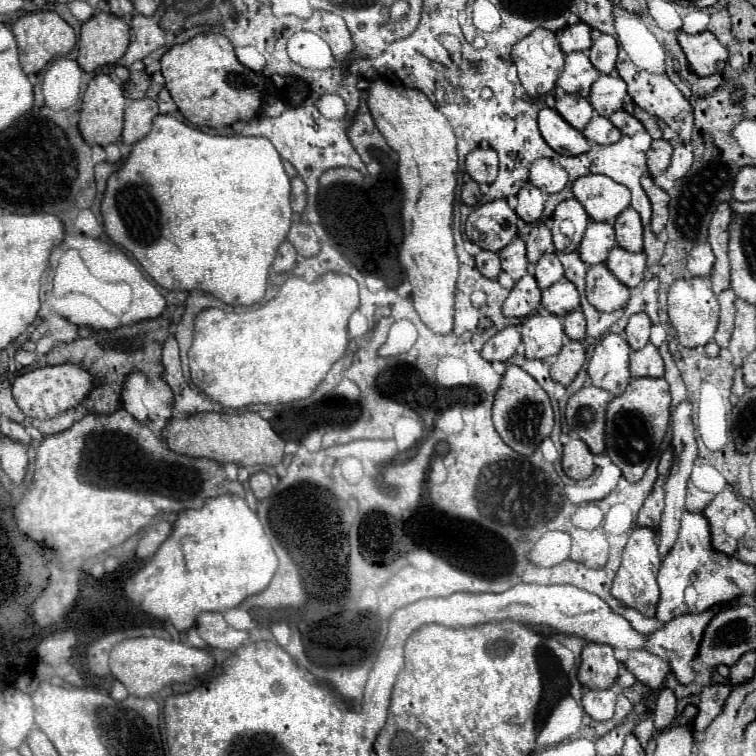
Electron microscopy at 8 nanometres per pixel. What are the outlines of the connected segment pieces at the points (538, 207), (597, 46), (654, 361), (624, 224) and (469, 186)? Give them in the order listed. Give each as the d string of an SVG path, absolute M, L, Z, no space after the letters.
M527 182L517 194L517 208L515 208L515 212L519 214L521 220L531 224L531 222L537 222L541 218L543 204L545 204L545 192Z
M601 34L593 46L589 48L589 60L591 64L603 72L603 74L611 74L611 70L615 68L615 60L617 60L617 40L609 34Z
M647 344L641 350L635 350L631 354L631 376L661 378L663 370L665 370L663 368L663 358L653 344Z
M627 208L623 210L617 220L613 222L615 232L617 232L617 242L621 248L629 252L641 252L643 250L643 226L641 226L641 216L633 210Z
M473 180L465 182L465 184L463 184L463 188L461 188L461 200L463 200L467 206L475 206L475 204L479 202L479 198L481 198L479 184L477 184L477 182L473 182Z

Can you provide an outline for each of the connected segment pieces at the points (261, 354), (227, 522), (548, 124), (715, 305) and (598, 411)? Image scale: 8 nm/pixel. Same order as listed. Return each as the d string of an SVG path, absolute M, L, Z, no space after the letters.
M327 272L315 282L291 276L279 288L279 294L265 306L247 312L223 312L207 308L195 316L195 336L189 348L191 382L225 408L245 408L251 404L287 404L309 398L329 368L345 354L349 336L347 320L359 308L359 286L347 274Z
M239 496L209 498L199 510L185 510L171 536L151 560L125 582L127 598L153 618L171 622L179 632L195 628L201 612L227 612L247 596L263 592L277 570L277 556L257 518Z
M543 108L539 112L539 130L545 142L557 152L557 154L569 154L577 156L589 150L589 140L573 128L569 122L563 120L563 116L553 108Z
M683 278L677 280L669 290L669 302L667 302L667 314L677 330L677 338L685 348L705 346L713 340L713 334L717 330L719 322L719 302L717 296L711 290L709 278Z
M593 384L575 392L565 408L565 418L593 454L605 452L605 410L613 396Z

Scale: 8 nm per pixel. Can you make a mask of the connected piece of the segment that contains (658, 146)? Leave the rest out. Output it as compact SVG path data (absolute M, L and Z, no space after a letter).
M663 138L653 140L651 148L647 150L647 166L649 166L649 174L653 178L657 178L659 174L665 172L665 168L671 162L671 152L673 152L673 146L667 140L663 140Z

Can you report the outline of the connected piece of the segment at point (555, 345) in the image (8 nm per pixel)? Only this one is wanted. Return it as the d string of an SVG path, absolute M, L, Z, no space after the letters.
M547 312L531 314L519 326L519 332L521 332L523 344L525 344L527 358L547 360L547 358L559 354L563 340L565 340L561 318L555 314L547 314Z

